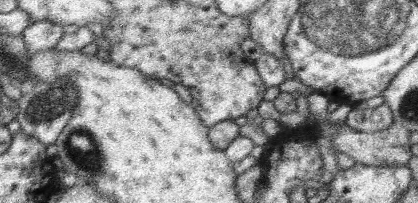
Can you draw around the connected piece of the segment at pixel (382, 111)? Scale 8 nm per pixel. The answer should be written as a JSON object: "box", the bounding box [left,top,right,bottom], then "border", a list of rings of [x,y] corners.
{"box":[345,102,394,133],"border":[[[386,102],[375,109],[365,109],[354,106],[349,111],[345,124],[360,132],[375,133],[386,130],[393,125],[394,120]]]}

